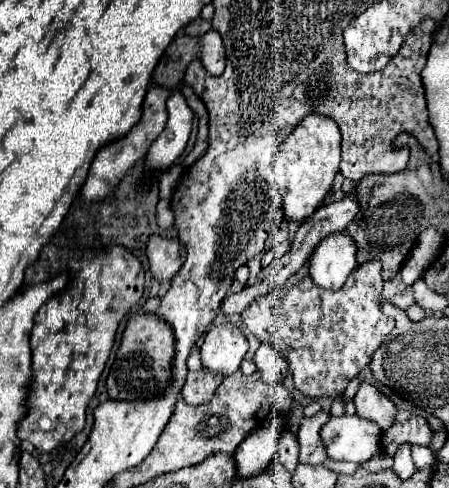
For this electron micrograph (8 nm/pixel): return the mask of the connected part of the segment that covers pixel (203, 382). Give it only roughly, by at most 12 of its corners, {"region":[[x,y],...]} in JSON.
{"region":[[189,371],[181,393],[187,403],[211,399],[223,377]]}

